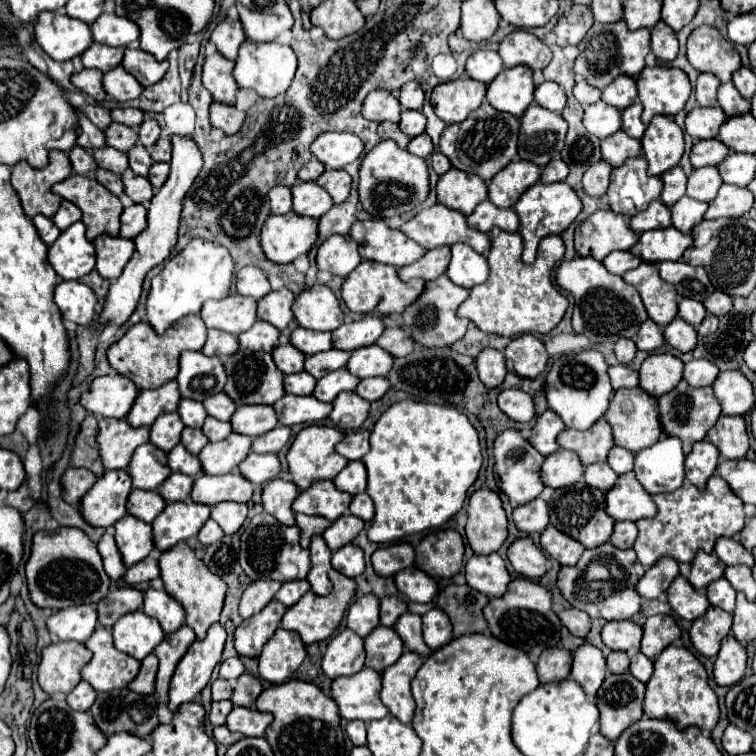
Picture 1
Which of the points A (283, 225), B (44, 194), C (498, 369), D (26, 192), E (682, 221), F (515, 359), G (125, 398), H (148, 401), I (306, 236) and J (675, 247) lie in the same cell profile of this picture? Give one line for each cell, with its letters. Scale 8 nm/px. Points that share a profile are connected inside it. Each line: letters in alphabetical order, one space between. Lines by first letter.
A I
B D
C
E
F
G
H
J

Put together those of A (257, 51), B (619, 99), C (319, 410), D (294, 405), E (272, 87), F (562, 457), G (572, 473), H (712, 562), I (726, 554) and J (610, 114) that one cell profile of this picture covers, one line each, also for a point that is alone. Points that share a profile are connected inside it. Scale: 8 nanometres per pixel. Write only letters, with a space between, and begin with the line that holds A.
A E
B
C D
F G
H
I
J

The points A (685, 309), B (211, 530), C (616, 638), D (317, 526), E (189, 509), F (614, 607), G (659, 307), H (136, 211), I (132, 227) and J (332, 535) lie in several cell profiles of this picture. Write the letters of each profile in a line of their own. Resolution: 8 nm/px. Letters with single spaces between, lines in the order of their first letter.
A
B
C
D
E
F
G
H I
J

